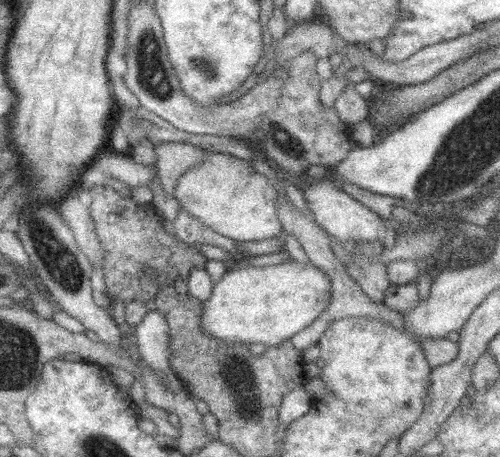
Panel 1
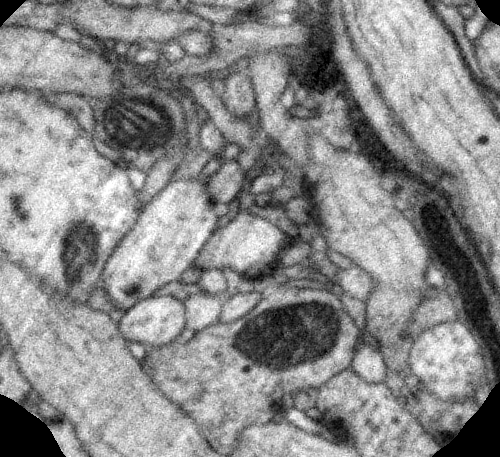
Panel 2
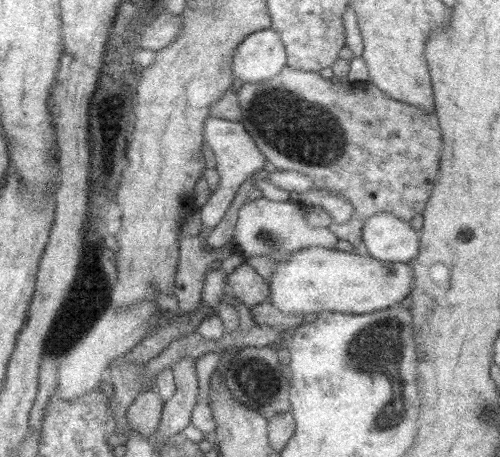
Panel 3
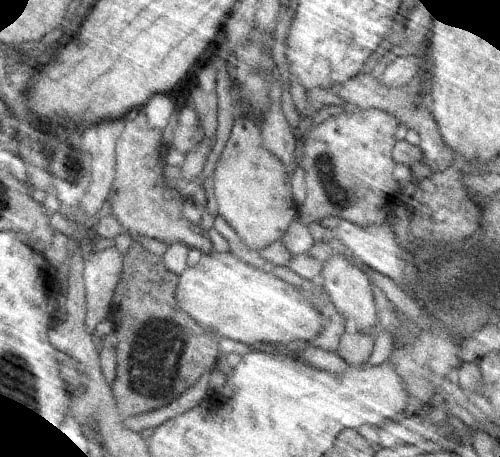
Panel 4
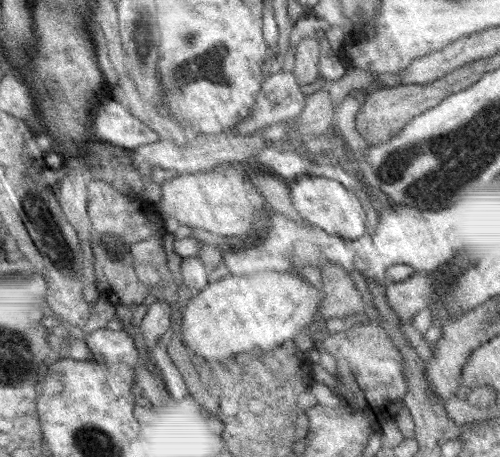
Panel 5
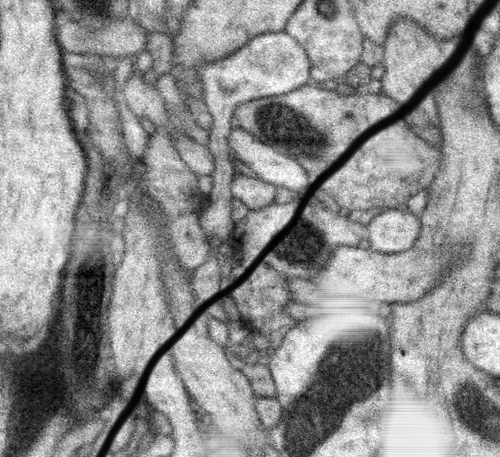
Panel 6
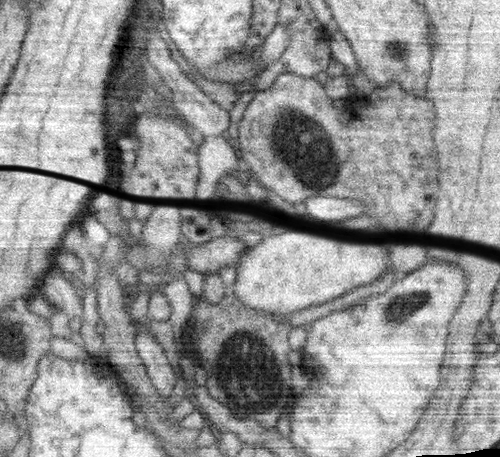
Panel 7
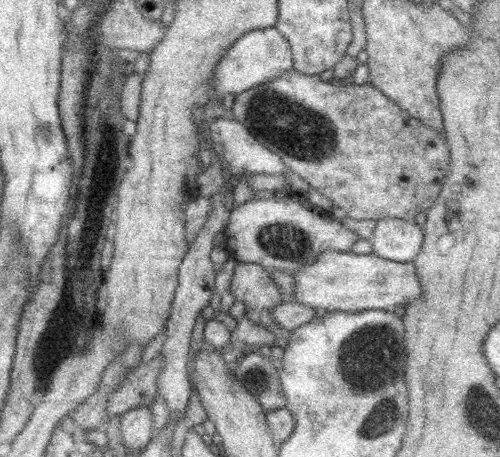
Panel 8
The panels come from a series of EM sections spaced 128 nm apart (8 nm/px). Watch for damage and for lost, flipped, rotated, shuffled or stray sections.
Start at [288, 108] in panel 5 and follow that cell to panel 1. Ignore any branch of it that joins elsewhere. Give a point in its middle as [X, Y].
[150, 75]

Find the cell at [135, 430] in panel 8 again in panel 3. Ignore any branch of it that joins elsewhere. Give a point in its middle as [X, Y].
[147, 414]

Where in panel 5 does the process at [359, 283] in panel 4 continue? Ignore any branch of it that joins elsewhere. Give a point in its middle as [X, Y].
[329, 205]

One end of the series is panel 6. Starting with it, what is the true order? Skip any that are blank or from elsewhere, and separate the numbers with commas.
6, 8, 3, 2, 7, 4, 1, 5

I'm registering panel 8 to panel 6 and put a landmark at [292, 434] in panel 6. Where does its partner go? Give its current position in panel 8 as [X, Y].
[299, 440]

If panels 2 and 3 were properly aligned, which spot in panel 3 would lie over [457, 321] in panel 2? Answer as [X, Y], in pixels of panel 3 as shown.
[173, 15]

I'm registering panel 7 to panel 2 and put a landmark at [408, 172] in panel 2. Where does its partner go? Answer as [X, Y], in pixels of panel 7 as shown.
[99, 163]

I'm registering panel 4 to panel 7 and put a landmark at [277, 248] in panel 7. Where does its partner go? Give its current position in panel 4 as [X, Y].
[248, 275]

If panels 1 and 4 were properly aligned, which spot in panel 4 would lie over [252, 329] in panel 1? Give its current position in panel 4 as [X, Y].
[197, 314]

